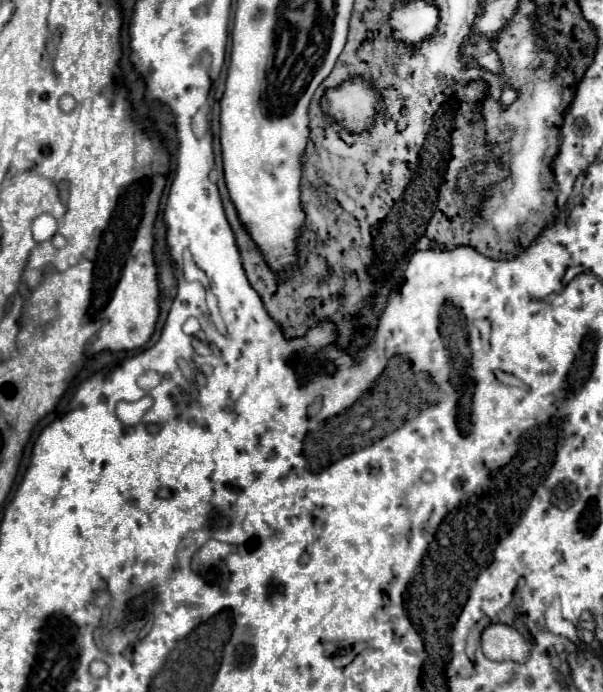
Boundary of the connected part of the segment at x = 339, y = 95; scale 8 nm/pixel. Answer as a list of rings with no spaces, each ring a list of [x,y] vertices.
[[[360,79],[344,81],[338,89],[328,89],[322,97],[322,107],[342,125],[348,125],[350,133],[360,133],[372,125],[372,113],[376,113],[378,91]]]

